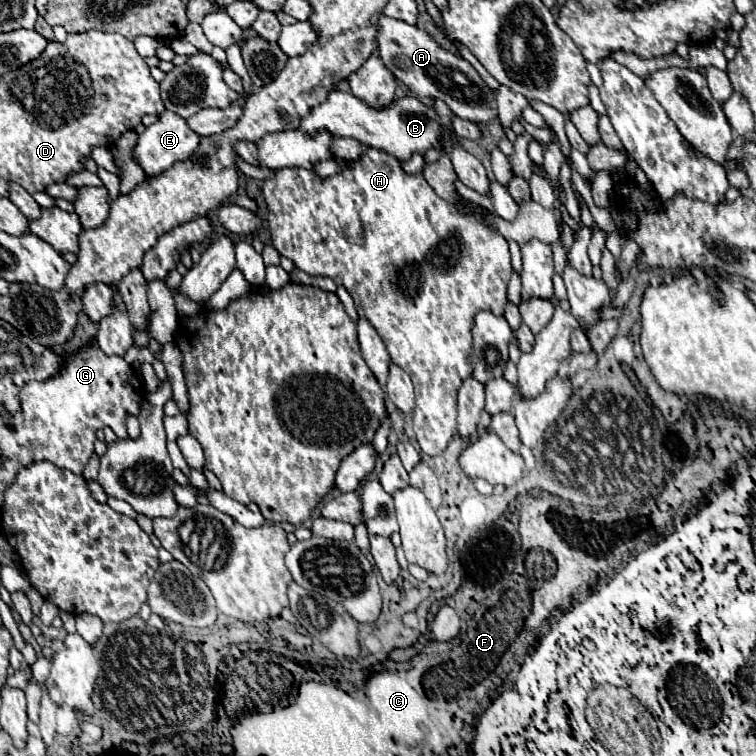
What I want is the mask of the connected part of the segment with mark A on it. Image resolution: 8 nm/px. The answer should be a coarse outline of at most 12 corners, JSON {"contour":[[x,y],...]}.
{"contour":[[379,19],[383,63],[463,119],[497,117],[495,91],[457,51]]}

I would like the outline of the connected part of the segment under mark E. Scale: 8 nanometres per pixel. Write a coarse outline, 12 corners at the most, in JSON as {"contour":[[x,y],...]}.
{"contour":[[163,111],[137,141],[145,175],[161,175],[197,149],[201,137]]}

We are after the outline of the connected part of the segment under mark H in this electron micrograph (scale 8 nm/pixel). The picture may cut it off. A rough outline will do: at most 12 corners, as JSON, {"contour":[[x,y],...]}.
{"contour":[[369,149],[263,181],[271,241],[351,293],[409,373],[457,429],[507,241]]}

